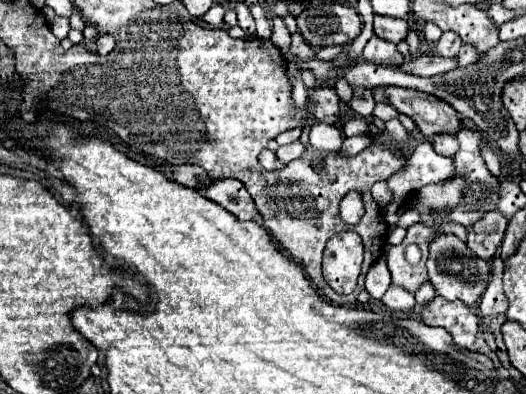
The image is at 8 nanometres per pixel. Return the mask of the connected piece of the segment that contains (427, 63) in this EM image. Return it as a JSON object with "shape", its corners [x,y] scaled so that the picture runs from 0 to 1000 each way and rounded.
{"shape":[[[798,142],[798,147],[772,152],[760,168],[760,178],[802,188],[802,193],[833,193],[863,173],[871,173],[871,147],[840,147],[840,142]]]}

